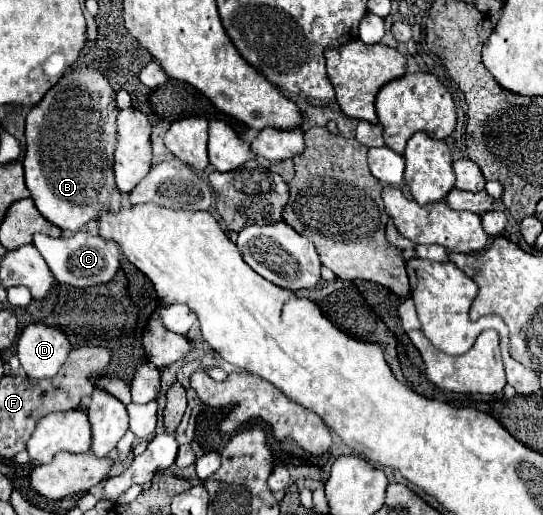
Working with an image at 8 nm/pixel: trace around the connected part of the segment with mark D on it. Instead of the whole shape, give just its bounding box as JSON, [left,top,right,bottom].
[17,323,71,379]

